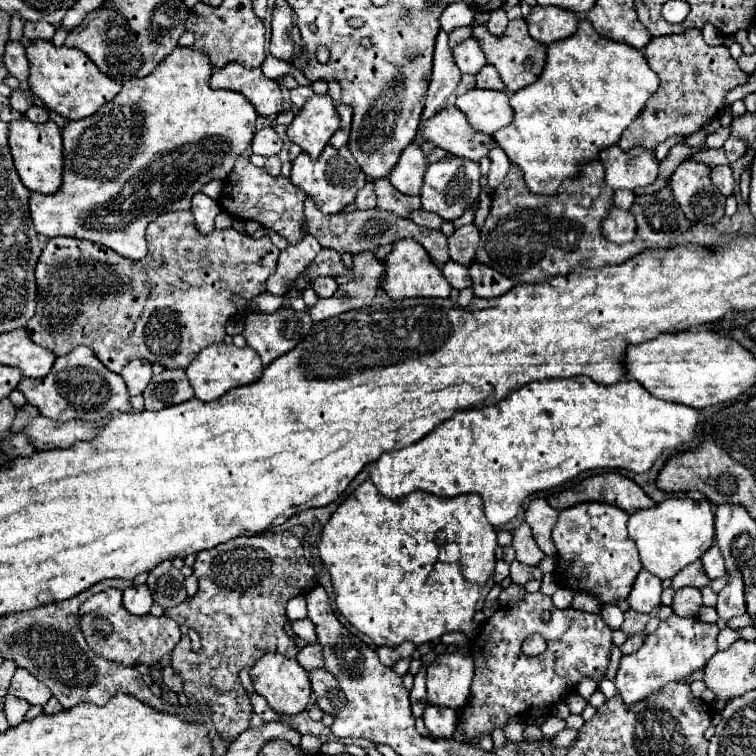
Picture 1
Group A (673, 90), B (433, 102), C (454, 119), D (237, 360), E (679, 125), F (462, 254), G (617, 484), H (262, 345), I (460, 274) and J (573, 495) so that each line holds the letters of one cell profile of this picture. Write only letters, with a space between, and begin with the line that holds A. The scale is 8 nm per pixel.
A E
B
C
D
F
G J
H
I

